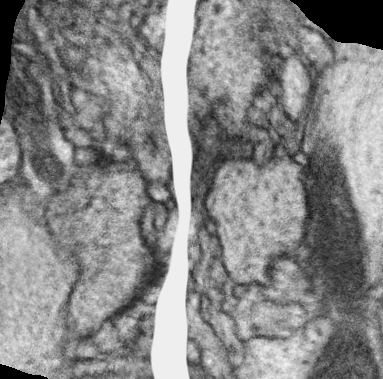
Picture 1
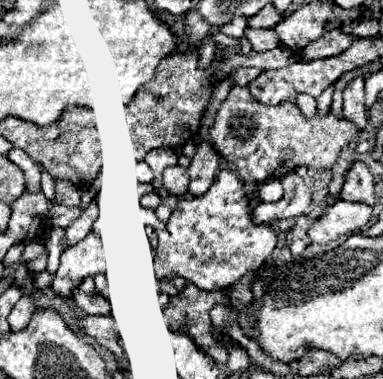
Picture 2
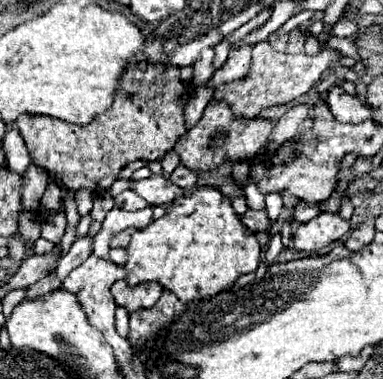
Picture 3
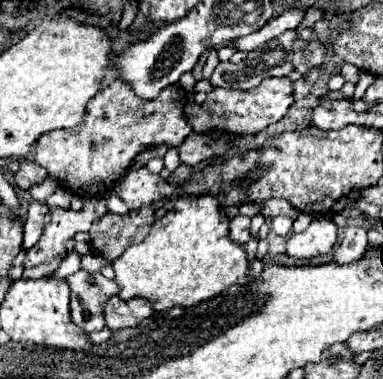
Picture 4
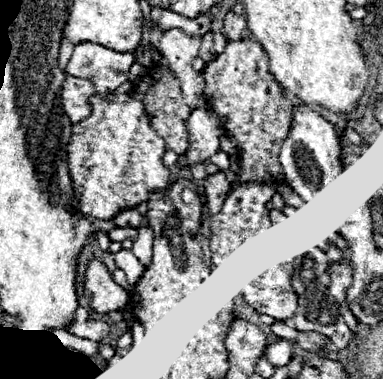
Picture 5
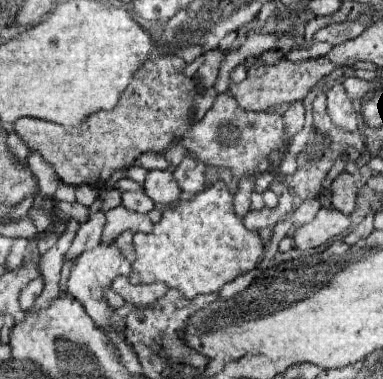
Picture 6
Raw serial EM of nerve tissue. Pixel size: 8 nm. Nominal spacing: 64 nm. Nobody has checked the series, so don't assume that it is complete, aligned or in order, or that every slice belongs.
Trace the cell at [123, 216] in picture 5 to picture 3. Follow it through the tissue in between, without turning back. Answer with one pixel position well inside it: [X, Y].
[255, 220]

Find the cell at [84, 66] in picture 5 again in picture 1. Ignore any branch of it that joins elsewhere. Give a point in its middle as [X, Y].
[255, 315]

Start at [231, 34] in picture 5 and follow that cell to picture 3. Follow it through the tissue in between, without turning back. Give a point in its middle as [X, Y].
[34, 185]

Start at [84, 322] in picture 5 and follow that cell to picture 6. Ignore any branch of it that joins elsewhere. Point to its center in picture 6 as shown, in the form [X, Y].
[366, 227]

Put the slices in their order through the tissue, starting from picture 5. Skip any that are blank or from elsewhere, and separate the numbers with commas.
5, 4, 1, 3, 6, 2

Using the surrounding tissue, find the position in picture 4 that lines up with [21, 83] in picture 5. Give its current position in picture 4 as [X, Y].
[122, 373]

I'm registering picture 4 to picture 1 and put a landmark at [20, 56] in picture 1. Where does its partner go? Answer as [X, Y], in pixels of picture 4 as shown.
[257, 4]

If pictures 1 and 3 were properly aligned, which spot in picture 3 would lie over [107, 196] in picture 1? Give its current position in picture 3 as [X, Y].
[151, 121]

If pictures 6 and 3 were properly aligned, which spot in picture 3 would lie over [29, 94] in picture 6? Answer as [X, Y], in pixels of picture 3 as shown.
[31, 85]

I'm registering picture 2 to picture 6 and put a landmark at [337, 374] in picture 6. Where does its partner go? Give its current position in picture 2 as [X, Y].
[363, 369]

